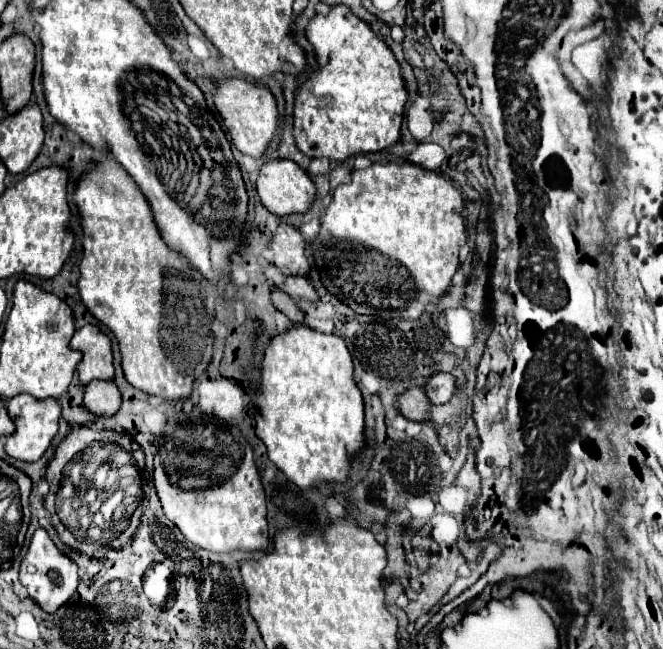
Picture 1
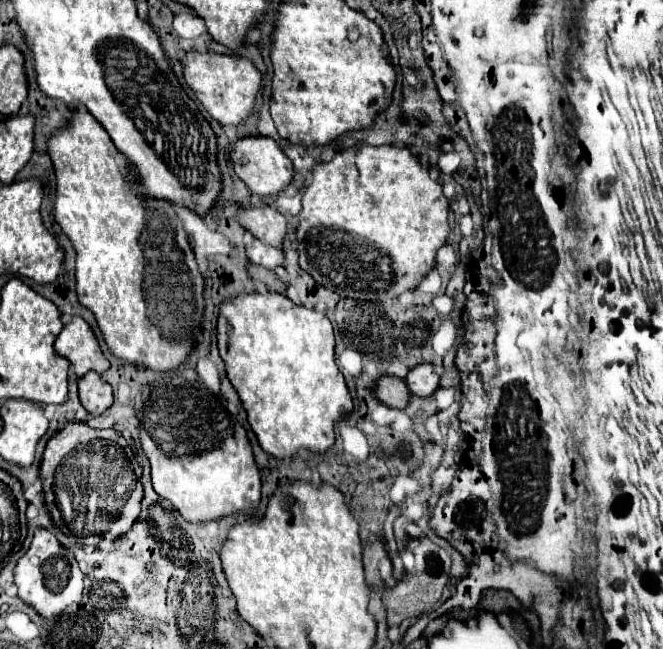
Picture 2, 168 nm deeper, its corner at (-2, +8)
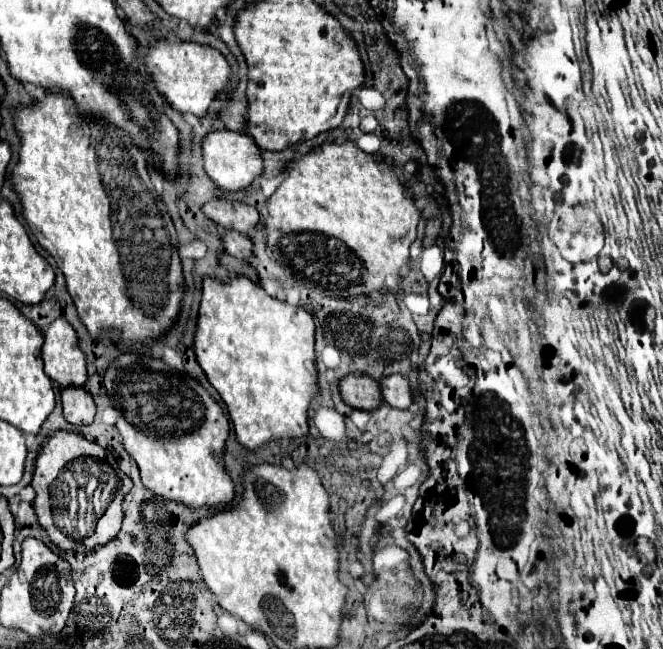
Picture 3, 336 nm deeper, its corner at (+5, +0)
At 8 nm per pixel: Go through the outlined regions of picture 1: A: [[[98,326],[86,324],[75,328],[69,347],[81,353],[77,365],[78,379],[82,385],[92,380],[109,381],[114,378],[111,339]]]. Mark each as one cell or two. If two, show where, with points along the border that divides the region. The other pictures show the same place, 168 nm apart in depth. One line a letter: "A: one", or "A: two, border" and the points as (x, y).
A: one

